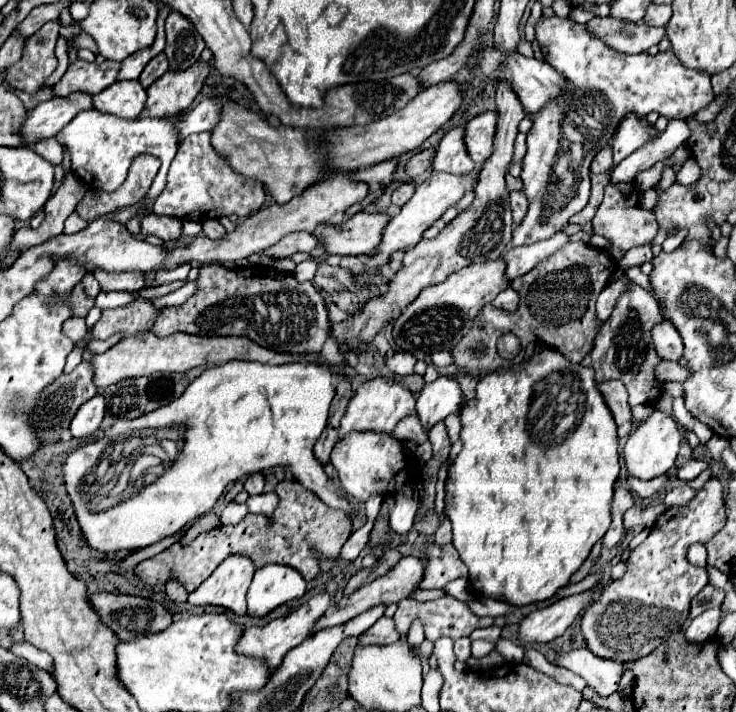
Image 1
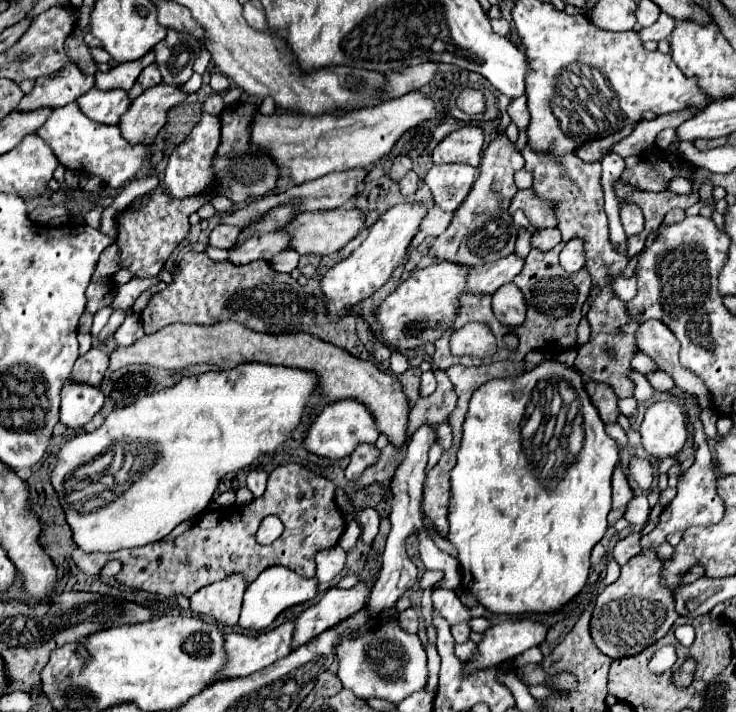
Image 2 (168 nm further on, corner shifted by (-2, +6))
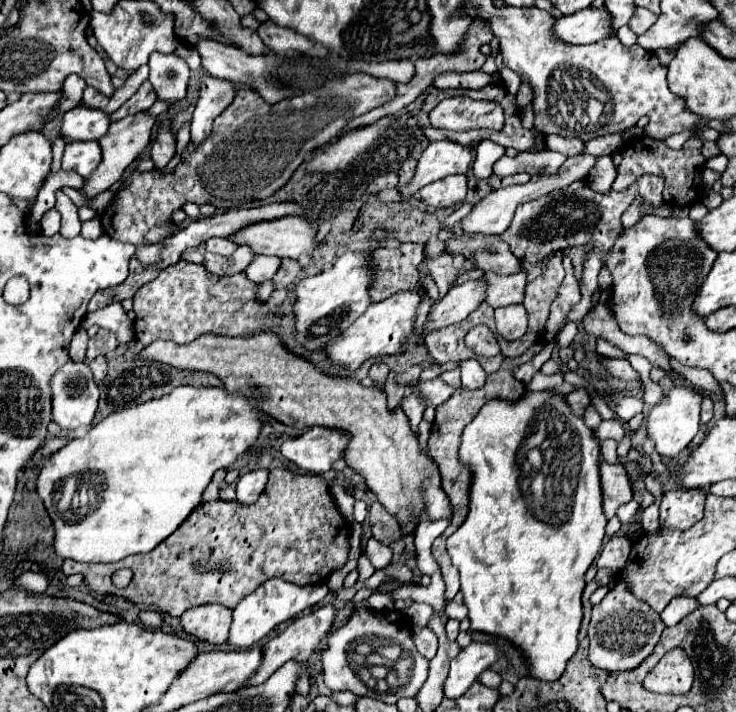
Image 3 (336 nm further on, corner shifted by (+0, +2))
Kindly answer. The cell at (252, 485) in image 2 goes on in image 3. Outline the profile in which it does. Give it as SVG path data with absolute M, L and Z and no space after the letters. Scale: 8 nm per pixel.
M258 469L258 471L250 471L250 473L242 475L236 485L238 501L240 503L254 503L260 497L260 493L264 491L266 481L268 481L266 469Z

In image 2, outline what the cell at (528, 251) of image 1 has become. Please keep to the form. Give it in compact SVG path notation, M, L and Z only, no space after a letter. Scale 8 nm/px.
M518 255L504 257L496 263L486 263L486 265L476 265L470 269L466 283L468 283L468 293L476 295L492 295L496 293L502 285L510 283L522 269L524 259Z

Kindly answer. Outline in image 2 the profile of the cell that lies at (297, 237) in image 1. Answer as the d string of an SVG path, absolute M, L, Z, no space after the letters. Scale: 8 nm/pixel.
M252 233L252 237L248 237L248 241L244 241L244 245L238 245L234 249L230 249L228 261L232 265L246 265L252 263L256 259L264 259L270 261L272 255L284 251L288 247L288 235L286 233Z

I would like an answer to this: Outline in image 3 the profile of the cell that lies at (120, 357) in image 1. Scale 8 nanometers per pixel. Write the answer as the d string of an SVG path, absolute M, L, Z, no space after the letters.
M266 331L254 337L226 337L206 333L186 345L160 339L144 347L134 357L158 361L176 369L208 371L224 383L226 391L246 393L248 387L258 385L264 391L262 411L290 427L304 429L326 425L344 429L352 435L352 441L346 449L348 465L356 473L364 475L378 501L398 519L404 535L414 531L414 525L410 523L412 511L420 515L424 503L432 519L452 515L450 501L440 487L438 467L420 451L416 433L412 431L402 407L388 409L386 391L376 385L364 387L354 377L334 377L320 371L312 361L288 351L276 333Z

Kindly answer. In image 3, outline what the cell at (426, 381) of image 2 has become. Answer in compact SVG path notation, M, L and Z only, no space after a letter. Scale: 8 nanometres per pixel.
M432 379L432 381L418 381L416 387L410 391L408 397L402 399L402 409L406 417L410 419L412 429L418 429L418 423L422 421L422 413L428 405L440 405L452 395L452 389L442 383L442 379Z

